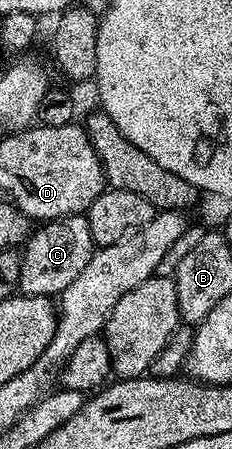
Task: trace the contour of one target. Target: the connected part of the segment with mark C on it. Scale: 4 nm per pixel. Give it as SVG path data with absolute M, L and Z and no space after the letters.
M86 214L70 215L68 219L52 219L40 227L43 227L40 231L30 232L22 248L18 290L59 297L65 289L69 289L69 285L73 285L73 281L77 281L77 276L95 255L97 248L93 233L89 229Z

